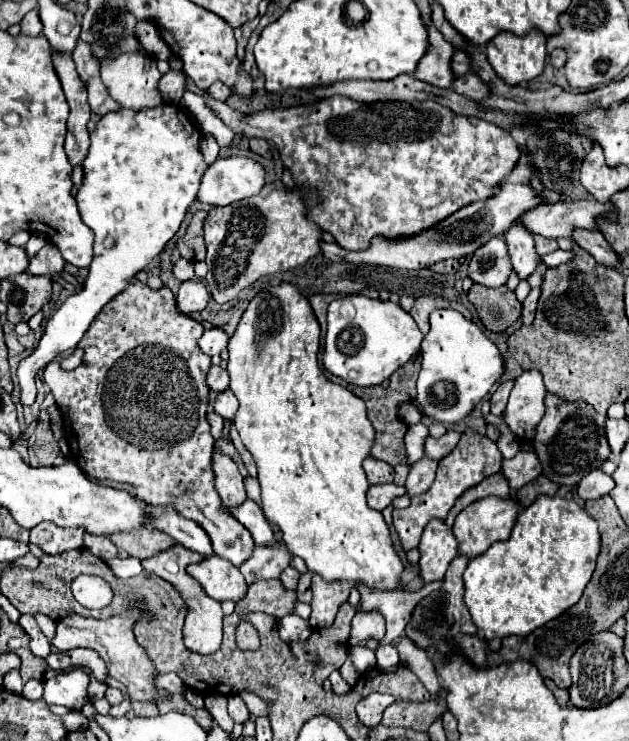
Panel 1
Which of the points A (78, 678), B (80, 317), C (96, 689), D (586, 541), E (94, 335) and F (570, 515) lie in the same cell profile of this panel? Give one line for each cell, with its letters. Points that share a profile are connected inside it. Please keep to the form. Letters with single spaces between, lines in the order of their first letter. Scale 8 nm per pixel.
A
B
C
D F
E

